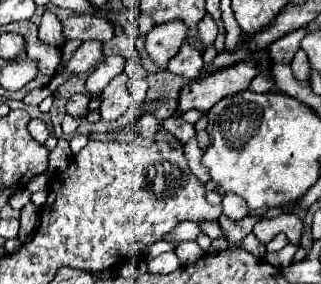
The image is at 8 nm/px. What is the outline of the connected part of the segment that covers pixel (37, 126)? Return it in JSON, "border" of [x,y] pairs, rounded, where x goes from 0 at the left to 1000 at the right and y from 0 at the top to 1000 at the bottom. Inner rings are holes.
{"border":[[[97,419],[84,444],[84,454],[103,489],[128,507],[137,507],[137,500],[156,475],[156,461],[140,433],[121,419]]]}

